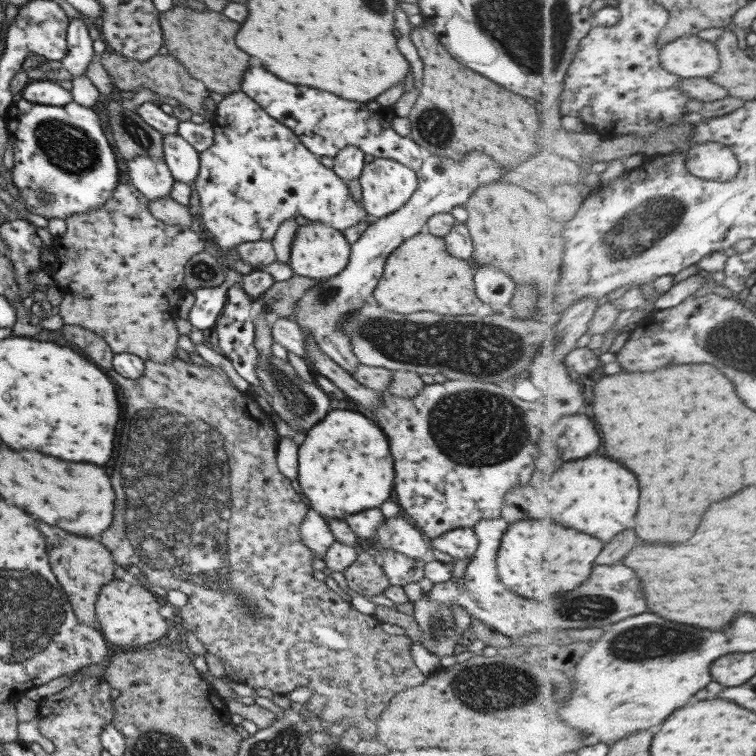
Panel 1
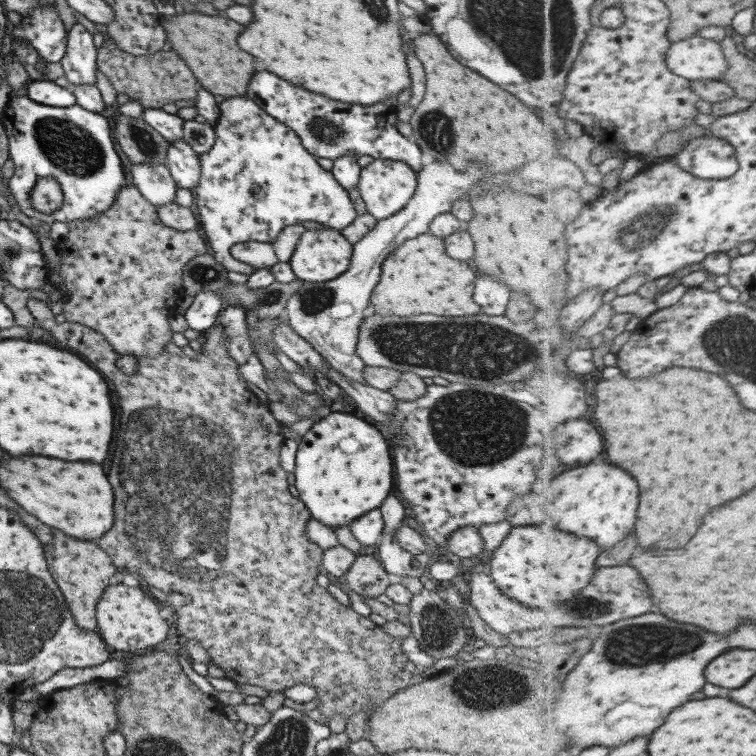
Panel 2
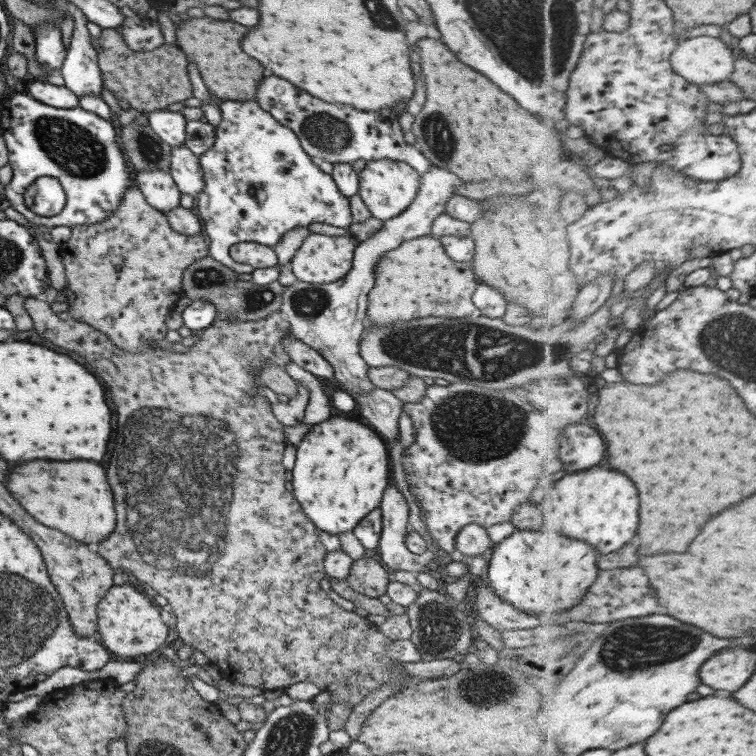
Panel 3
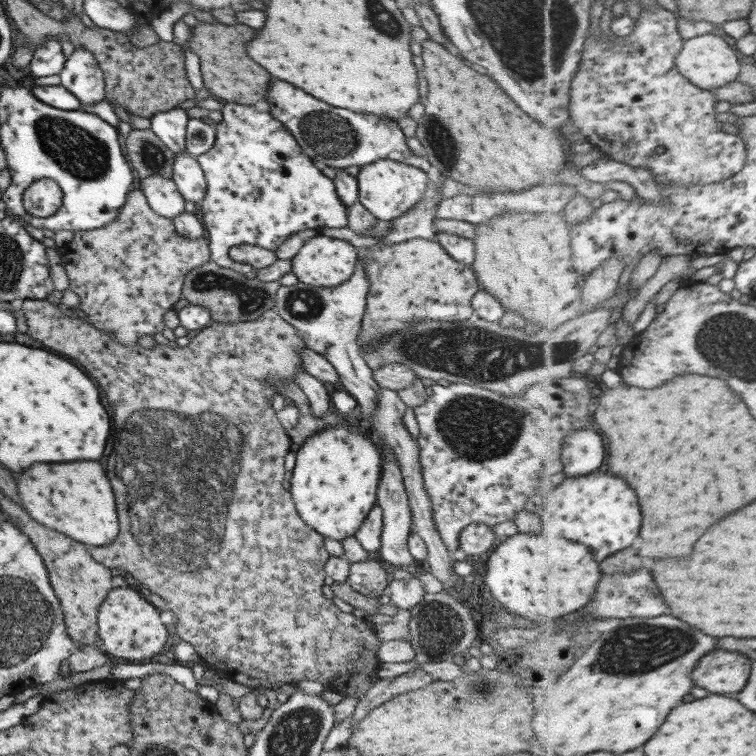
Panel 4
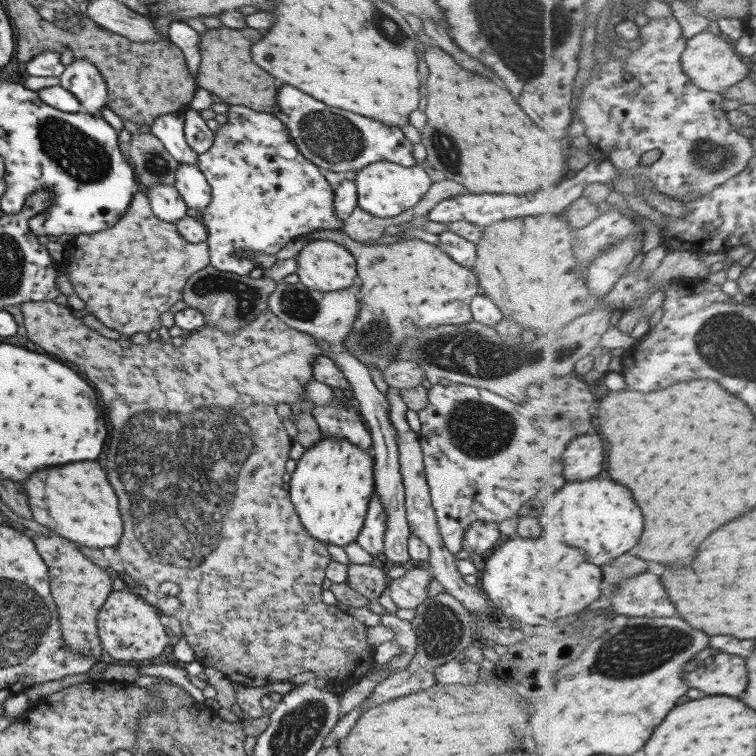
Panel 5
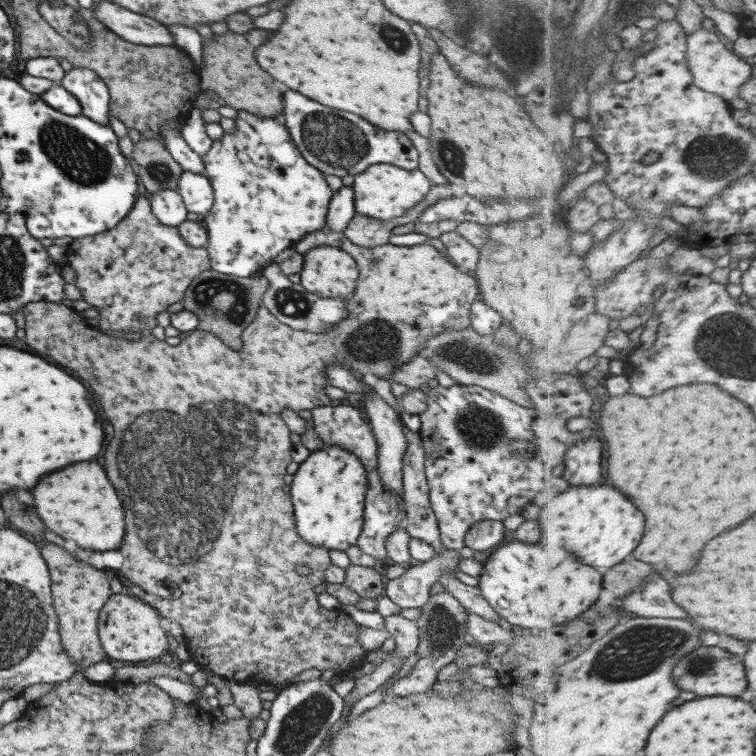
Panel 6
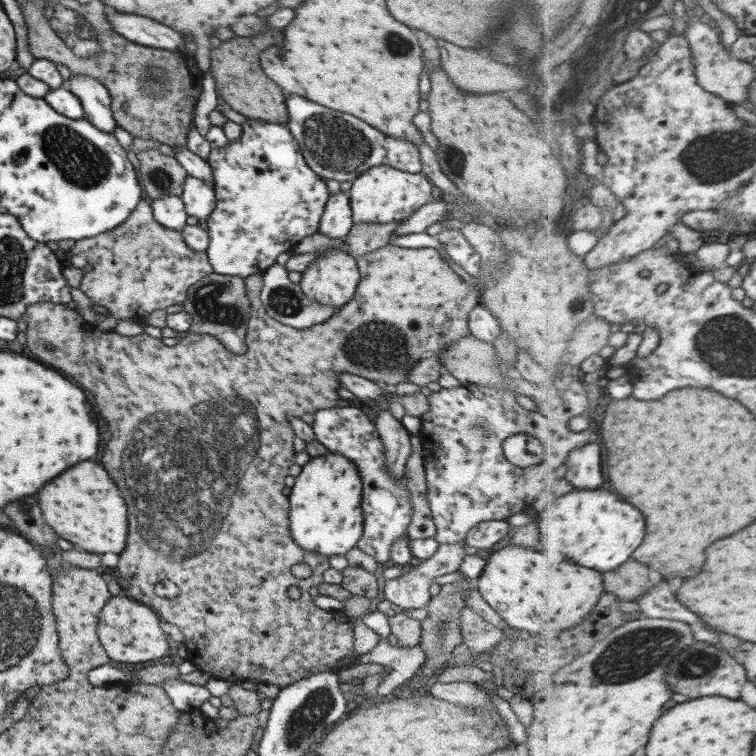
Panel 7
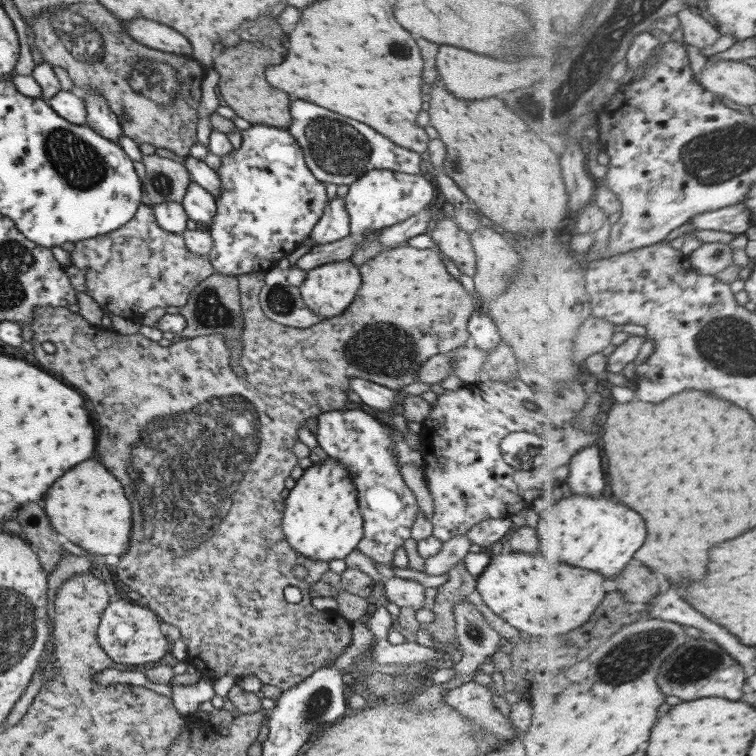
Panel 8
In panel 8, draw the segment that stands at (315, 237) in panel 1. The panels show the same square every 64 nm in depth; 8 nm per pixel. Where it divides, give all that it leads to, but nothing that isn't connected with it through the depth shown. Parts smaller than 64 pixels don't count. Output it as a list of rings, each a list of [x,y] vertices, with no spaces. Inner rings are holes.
[[[343,259],[329,261],[321,264],[321,266],[315,266],[311,270],[306,270],[305,278],[299,285],[298,292],[309,310],[317,313],[320,316],[320,320],[323,320],[341,314],[353,300],[359,284],[360,274],[358,273],[358,267],[350,259]]]

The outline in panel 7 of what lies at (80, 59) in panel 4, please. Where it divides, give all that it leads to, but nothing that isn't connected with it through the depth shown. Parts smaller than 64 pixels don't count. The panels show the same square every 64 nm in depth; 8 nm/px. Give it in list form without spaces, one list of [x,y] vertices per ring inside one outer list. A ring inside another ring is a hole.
[[[69,76],[69,88],[81,103],[83,117],[96,129],[113,133],[117,126],[111,117],[107,90],[89,76]]]

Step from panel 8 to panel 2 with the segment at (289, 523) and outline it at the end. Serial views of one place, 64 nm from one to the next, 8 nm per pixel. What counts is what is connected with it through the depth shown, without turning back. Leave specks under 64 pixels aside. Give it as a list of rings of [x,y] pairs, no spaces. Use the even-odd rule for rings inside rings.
[[[341,411],[328,412],[299,438],[294,457],[297,498],[315,520],[333,530],[379,508],[394,490],[391,448],[378,428]]]

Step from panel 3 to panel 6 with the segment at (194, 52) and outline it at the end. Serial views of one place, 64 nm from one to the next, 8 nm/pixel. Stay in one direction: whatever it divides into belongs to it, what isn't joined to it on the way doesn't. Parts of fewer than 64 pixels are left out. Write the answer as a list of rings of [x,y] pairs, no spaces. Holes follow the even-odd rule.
[[[249,30],[249,32],[245,32],[245,34],[235,34],[235,32],[213,34],[213,38],[210,41],[202,40],[200,67],[198,67],[199,83],[201,83],[199,87],[201,87],[202,91],[217,94],[227,106],[235,110],[244,110],[251,114],[279,119],[283,106],[282,92],[277,90],[277,84],[275,84],[273,78],[267,76],[254,59],[255,48],[257,48],[259,44],[263,44],[269,36],[271,36],[269,30]]]

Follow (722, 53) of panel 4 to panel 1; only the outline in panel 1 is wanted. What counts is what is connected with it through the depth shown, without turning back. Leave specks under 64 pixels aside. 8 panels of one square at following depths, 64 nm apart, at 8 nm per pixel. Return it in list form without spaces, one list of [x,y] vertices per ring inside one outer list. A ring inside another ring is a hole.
[[[685,35],[662,48],[663,68],[683,79],[710,78],[720,69],[720,52],[715,42]]]

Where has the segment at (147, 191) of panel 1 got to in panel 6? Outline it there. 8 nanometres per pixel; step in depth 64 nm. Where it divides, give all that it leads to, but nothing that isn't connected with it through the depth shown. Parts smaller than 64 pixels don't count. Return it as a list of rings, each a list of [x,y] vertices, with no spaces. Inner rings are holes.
[[[165,189],[147,194],[150,211],[161,224],[175,227],[186,220],[187,211],[176,190]]]

